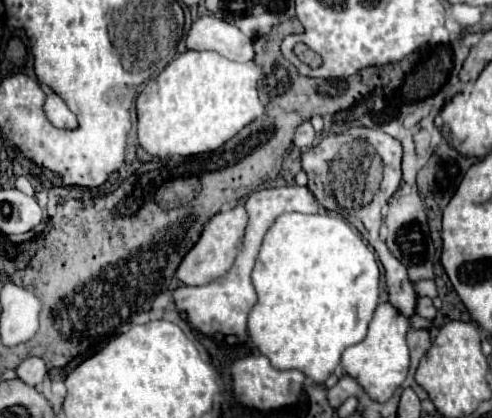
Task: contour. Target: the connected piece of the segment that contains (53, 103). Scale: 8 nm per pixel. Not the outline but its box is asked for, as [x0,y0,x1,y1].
[45,94,77,130]

